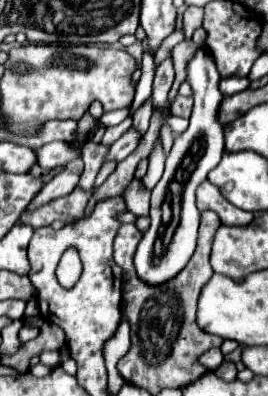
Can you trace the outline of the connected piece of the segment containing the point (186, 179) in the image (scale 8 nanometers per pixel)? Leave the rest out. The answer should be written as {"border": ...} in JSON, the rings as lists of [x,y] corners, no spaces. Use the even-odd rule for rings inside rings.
{"border":[[[198,50],[196,56],[188,64],[188,82],[194,90],[194,110],[190,116],[190,126],[186,132],[176,136],[174,146],[166,158],[164,176],[152,190],[150,198],[150,228],[144,232],[136,254],[134,268],[142,282],[150,286],[160,286],[172,278],[176,278],[188,264],[196,248],[196,236],[200,226],[200,212],[194,202],[194,194],[198,184],[208,176],[208,172],[220,162],[224,154],[224,134],[222,124],[216,120],[216,108],[224,98],[218,90],[220,74],[216,72],[216,64],[206,54],[206,50]]]}

